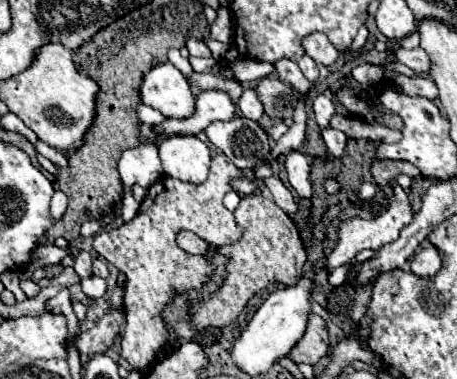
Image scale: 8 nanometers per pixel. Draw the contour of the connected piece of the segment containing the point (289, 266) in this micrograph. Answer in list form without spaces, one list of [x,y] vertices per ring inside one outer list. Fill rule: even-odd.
[[[245,195],[235,209],[235,219],[241,227],[245,227],[245,235],[233,245],[219,247],[219,253],[231,257],[227,263],[227,279],[209,301],[193,305],[193,321],[197,329],[231,325],[257,291],[271,283],[295,285],[303,275],[307,255],[299,231],[293,219],[283,209],[279,209],[275,201],[265,199],[263,195]]]

